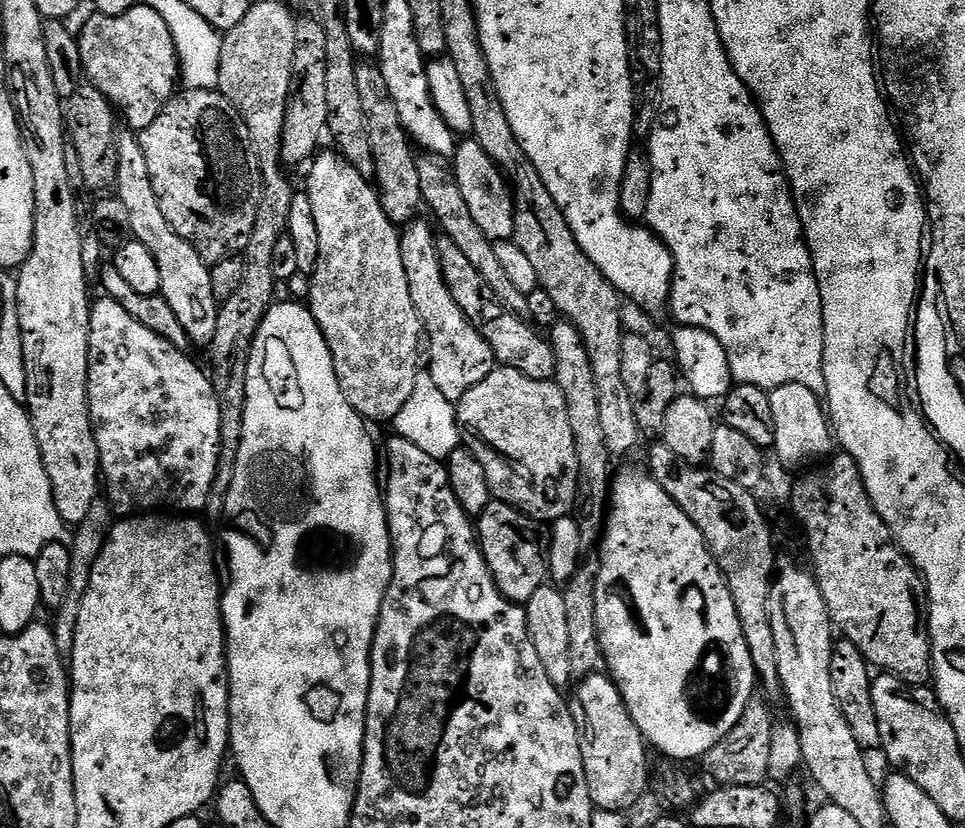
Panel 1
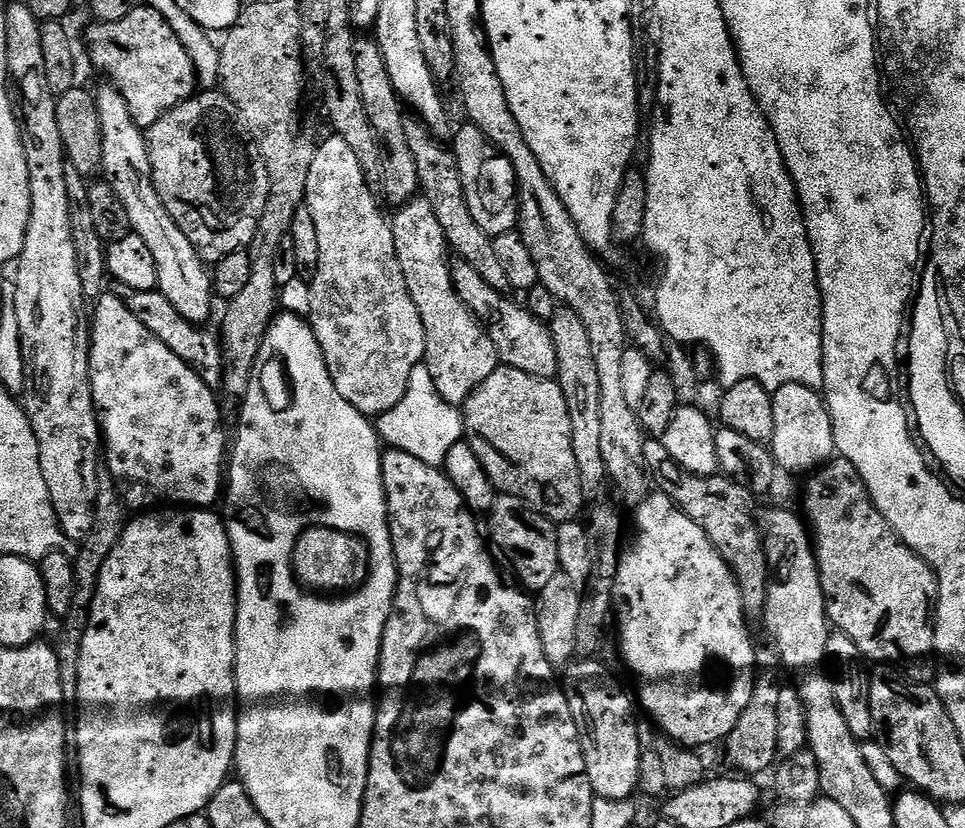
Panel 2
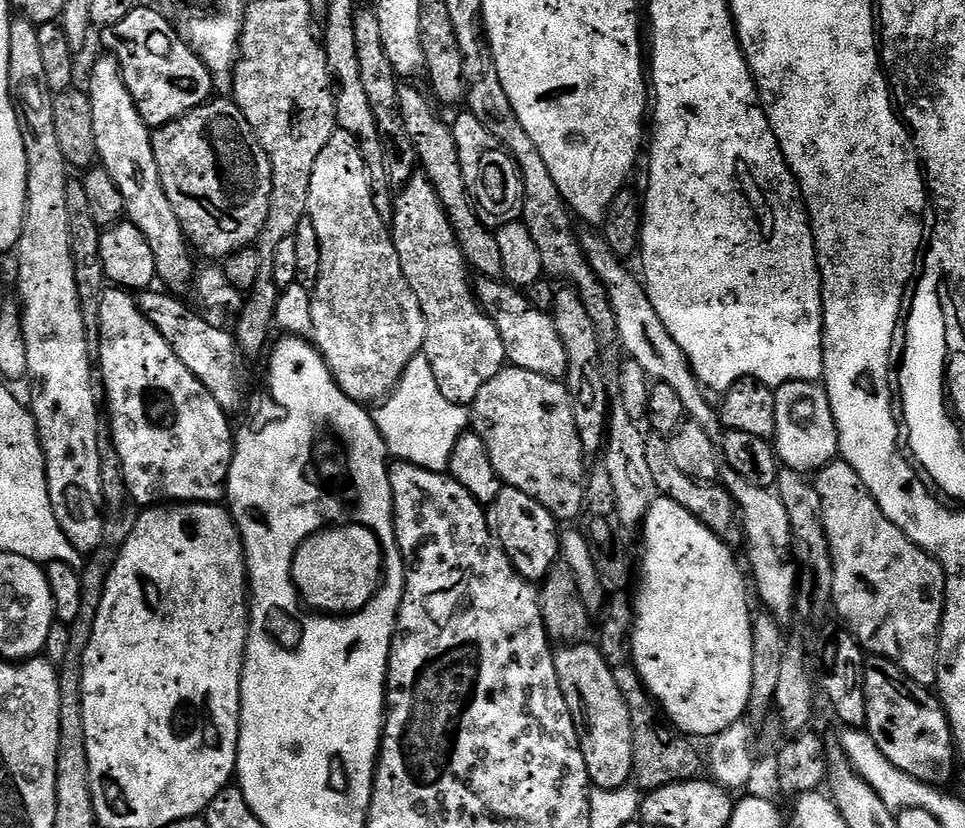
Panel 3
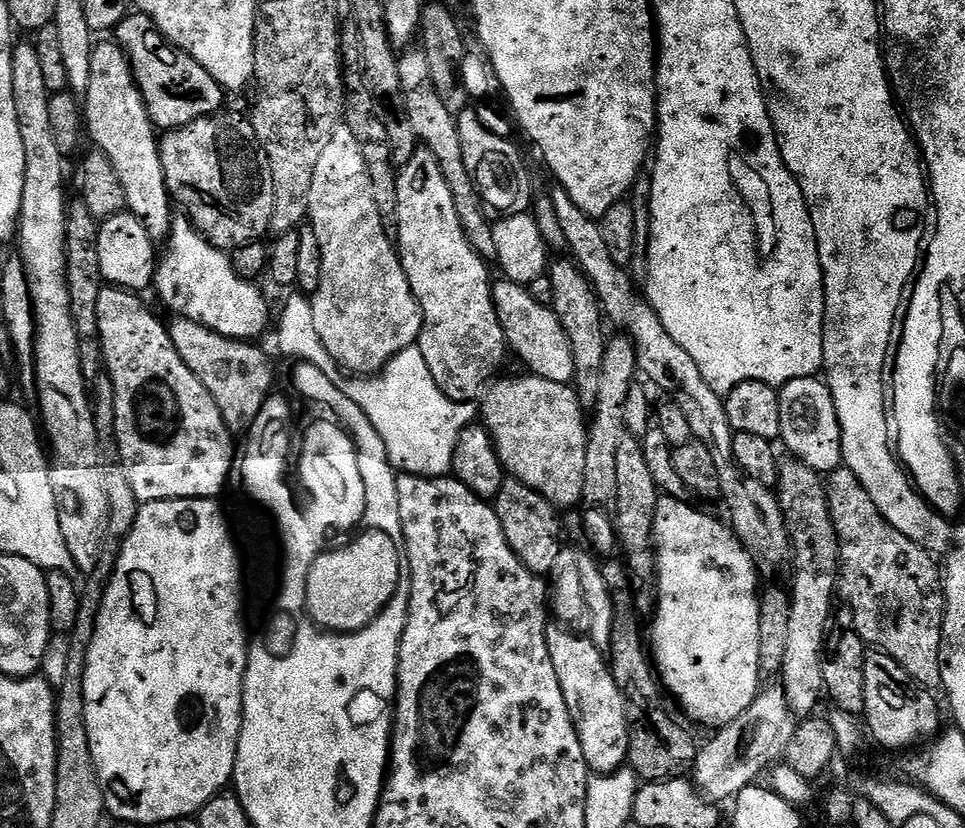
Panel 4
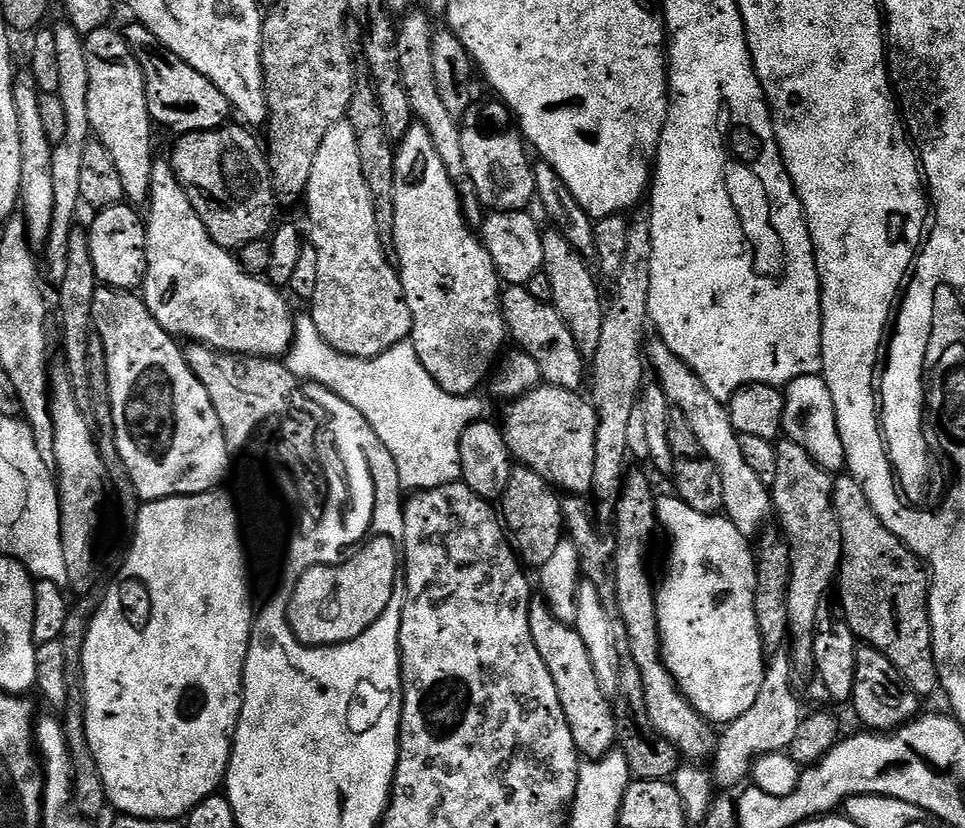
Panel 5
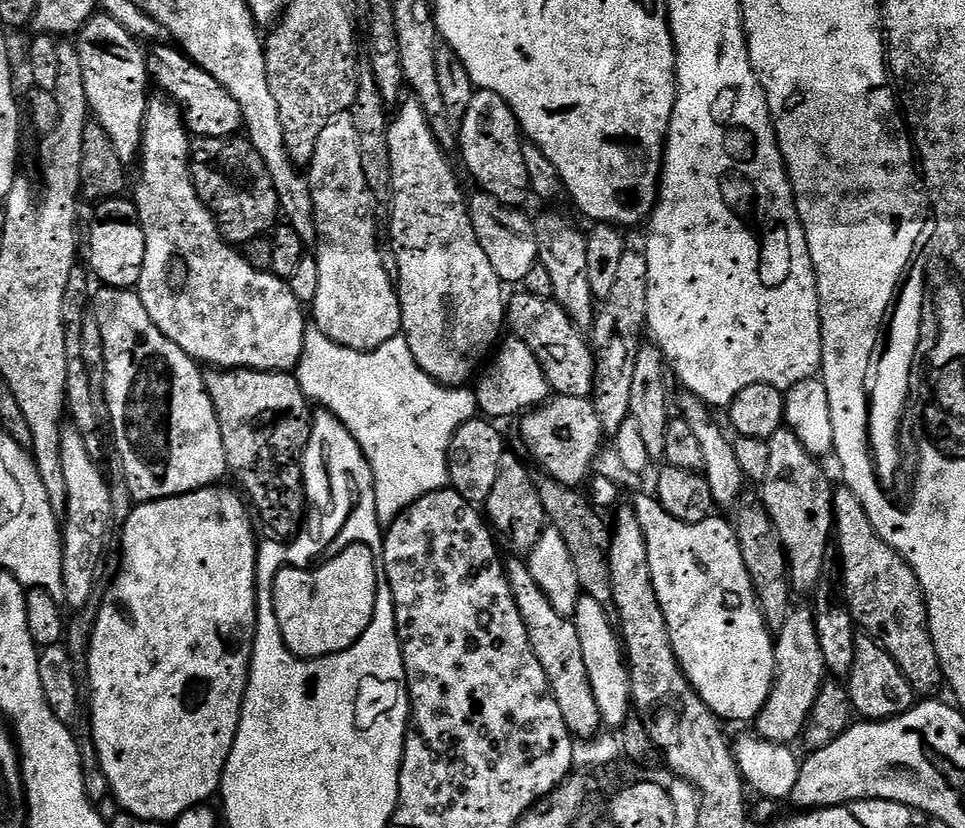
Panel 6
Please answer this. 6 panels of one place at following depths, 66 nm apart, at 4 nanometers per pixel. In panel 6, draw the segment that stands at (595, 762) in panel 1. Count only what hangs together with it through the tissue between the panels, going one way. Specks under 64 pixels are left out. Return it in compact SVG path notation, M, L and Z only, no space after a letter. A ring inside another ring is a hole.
M509 559L506 571L512 593L518 602L518 610L522 614L522 622L526 622L530 646L538 662L542 662L542 670L546 670L548 685L552 687L558 710L562 710L562 718L566 718L566 726L576 738L597 735L601 731L602 721L598 714L598 704L594 702L594 692L590 690L586 664L582 662L582 645L578 642L578 630L569 617L558 614L558 610L550 606L550 598L542 594L542 586L534 582L531 567L525 561L523 564L520 560Z

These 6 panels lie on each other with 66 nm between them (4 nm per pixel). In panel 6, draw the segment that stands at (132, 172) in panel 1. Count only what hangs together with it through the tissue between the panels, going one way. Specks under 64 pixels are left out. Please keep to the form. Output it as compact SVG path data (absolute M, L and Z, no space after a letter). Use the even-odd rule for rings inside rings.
M97 14L86 21L75 37L78 58L82 61L82 78L86 82L86 98L91 119L110 134L118 158L126 166L137 163L142 146L144 119L150 99L148 57L141 41L118 26L114 18Z

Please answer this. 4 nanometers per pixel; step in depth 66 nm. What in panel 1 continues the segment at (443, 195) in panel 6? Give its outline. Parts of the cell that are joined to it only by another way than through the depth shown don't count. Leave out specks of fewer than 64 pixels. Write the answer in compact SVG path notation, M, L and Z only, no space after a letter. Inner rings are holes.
M417 218L400 232L402 267L406 269L406 282L410 282L410 298L414 302L414 310L418 310L420 320L424 323L426 371L432 375L434 386L438 386L438 390L442 390L445 398L459 402L462 394L466 394L466 390L470 390L470 386L478 386L478 382L482 382L482 378L486 378L492 373L497 358L490 350L486 338L482 338L482 334L478 334L478 330L466 318L466 314L462 314L462 310L458 310L458 302L454 302L454 298L450 298L450 290L442 278L440 255L436 249L438 236L433 225L427 219L425 220Z

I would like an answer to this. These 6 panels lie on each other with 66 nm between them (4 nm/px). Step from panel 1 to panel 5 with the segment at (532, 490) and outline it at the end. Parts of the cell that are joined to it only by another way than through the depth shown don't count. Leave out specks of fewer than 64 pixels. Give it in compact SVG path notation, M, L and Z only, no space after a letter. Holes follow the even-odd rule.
M544 382L513 399L502 419L508 451L523 467L536 472L545 483L564 494L592 491L596 410L580 395L579 391L571 392Z

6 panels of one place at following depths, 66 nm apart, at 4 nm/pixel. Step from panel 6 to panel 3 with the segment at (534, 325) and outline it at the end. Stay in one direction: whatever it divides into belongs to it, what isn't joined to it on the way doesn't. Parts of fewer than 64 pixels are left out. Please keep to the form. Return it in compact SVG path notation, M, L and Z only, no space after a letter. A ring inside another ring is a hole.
M484 278L477 281L474 284L474 296L502 338L507 363L514 368L542 374L551 380L563 381L568 363L562 340L558 338L558 330L554 330L551 315L535 309L521 289L514 288L507 282L489 282Z

